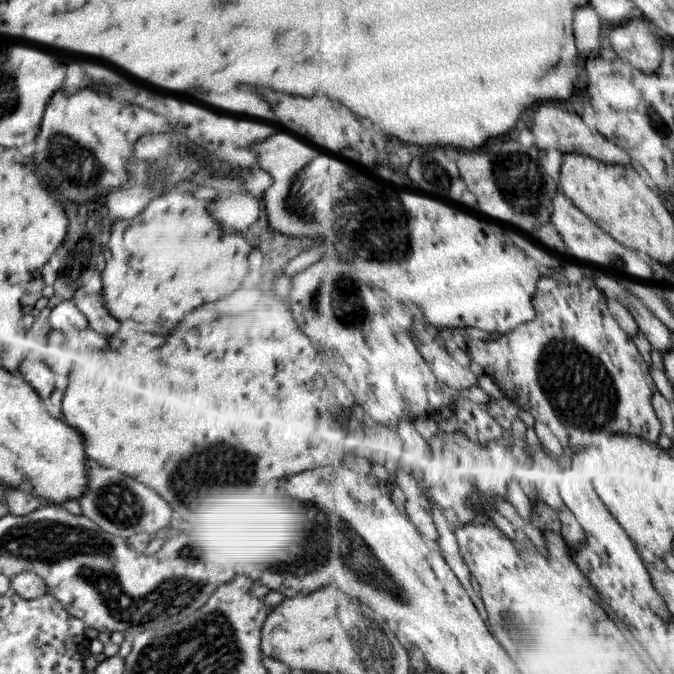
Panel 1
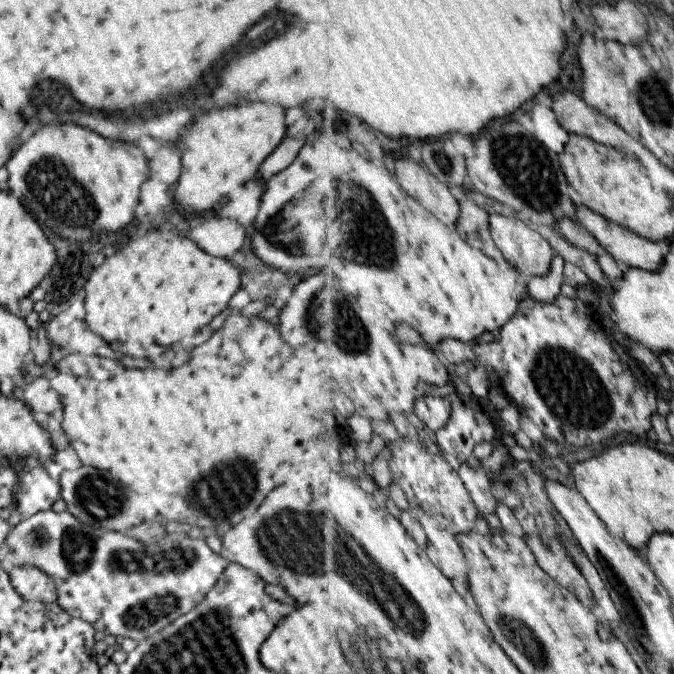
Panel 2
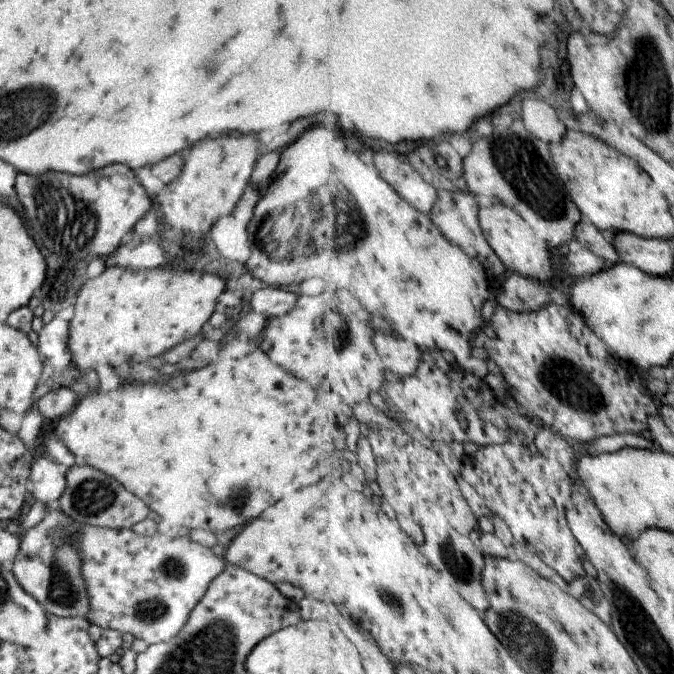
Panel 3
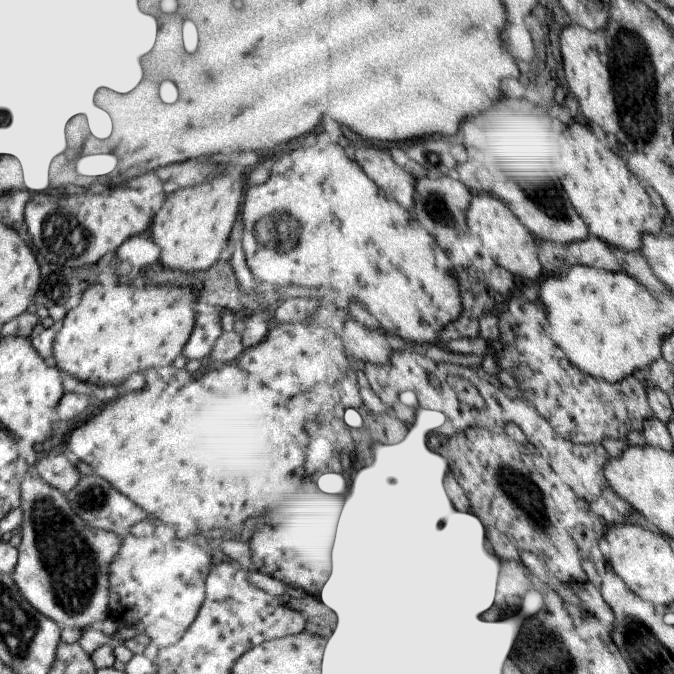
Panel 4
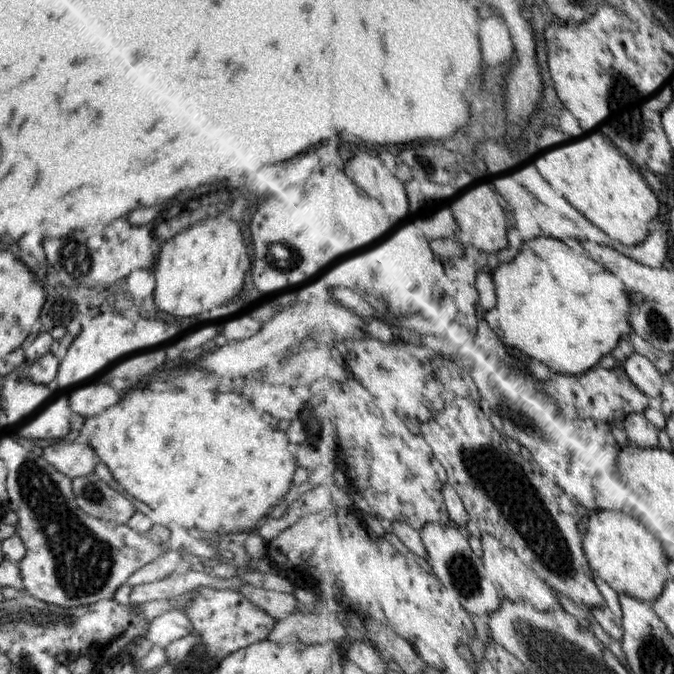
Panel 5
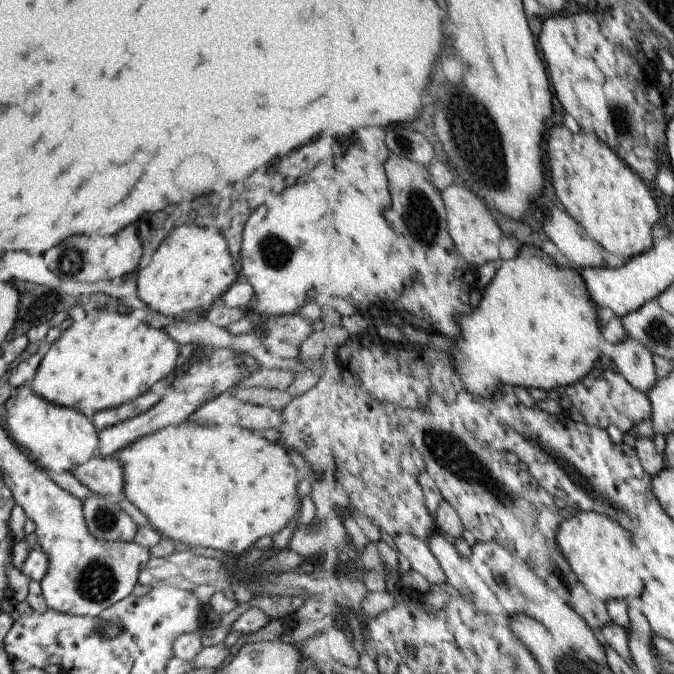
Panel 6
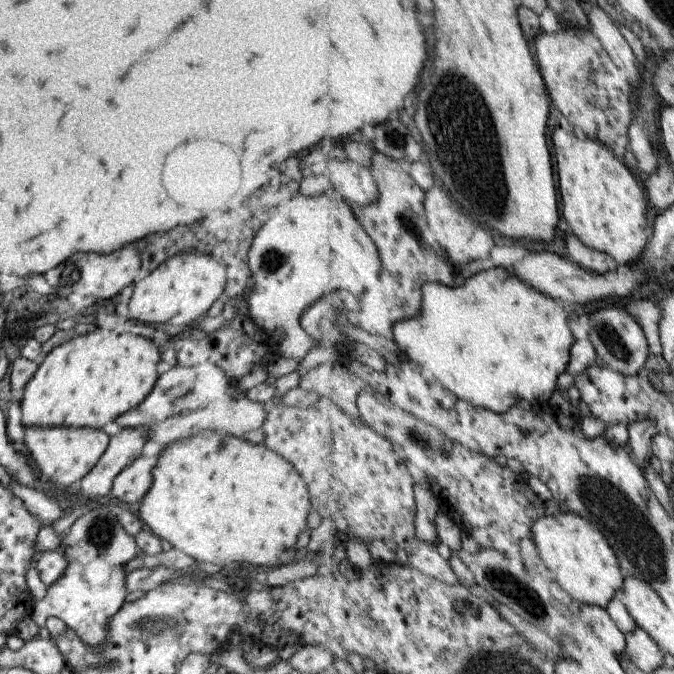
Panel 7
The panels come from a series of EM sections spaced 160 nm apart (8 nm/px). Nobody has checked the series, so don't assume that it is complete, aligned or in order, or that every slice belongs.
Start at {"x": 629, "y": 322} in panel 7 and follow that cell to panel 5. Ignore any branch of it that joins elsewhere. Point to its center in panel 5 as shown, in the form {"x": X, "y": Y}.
{"x": 645, "y": 376}

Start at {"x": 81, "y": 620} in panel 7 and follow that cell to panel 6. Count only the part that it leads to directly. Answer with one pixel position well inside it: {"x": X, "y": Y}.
{"x": 84, "y": 577}

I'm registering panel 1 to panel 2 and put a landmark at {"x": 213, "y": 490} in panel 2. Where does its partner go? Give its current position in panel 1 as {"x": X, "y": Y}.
{"x": 219, "y": 488}

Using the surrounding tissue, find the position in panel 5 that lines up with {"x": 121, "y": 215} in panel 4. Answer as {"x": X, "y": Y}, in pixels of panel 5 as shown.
{"x": 130, "y": 228}

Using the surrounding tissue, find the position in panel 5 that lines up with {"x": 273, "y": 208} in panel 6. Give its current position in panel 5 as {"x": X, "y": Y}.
{"x": 284, "y": 224}

